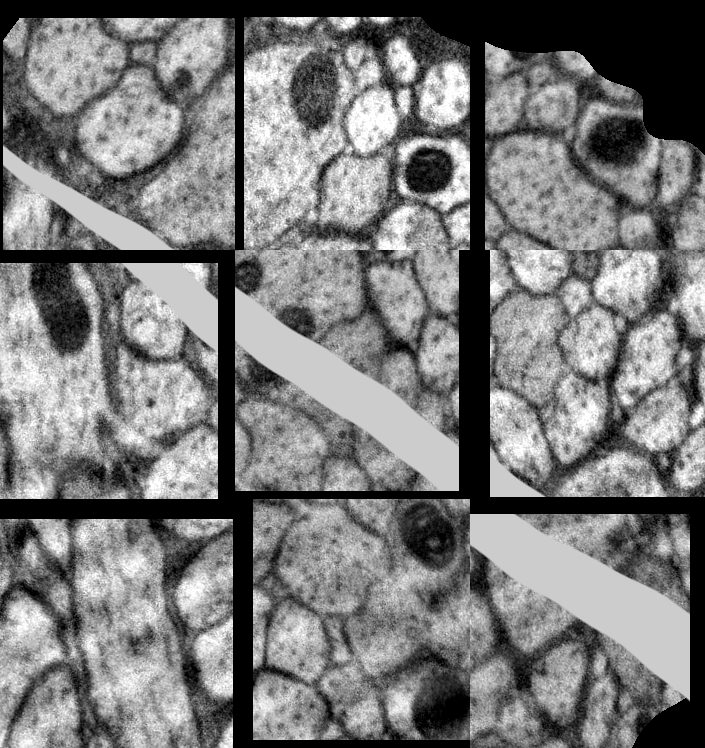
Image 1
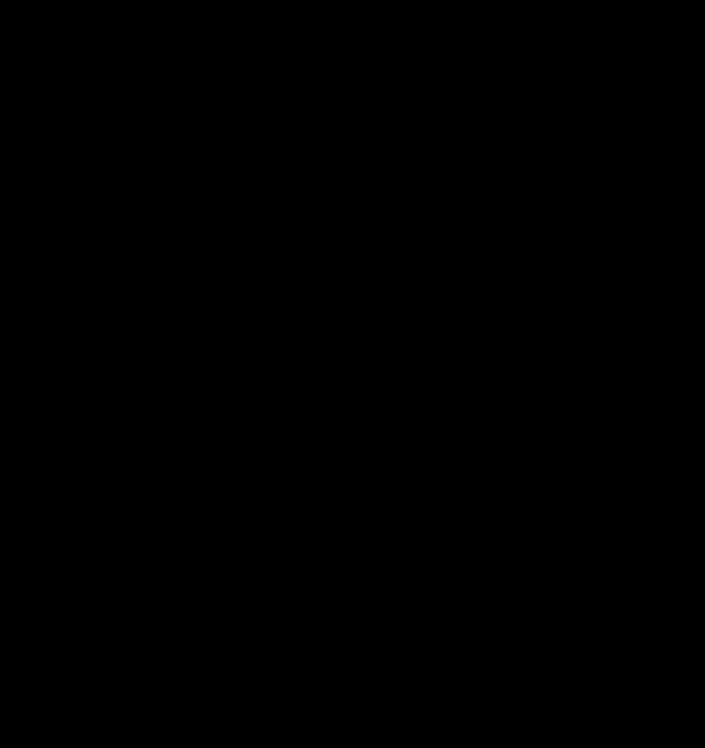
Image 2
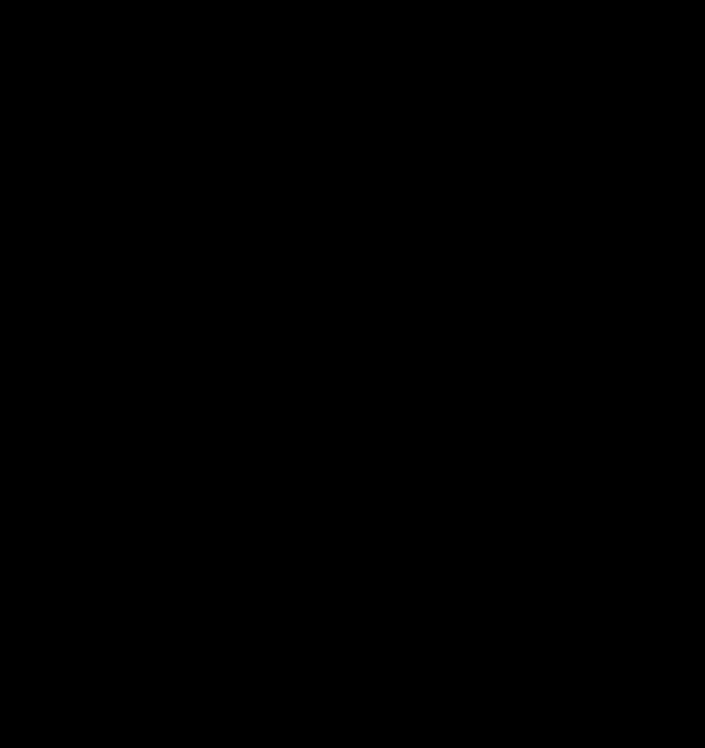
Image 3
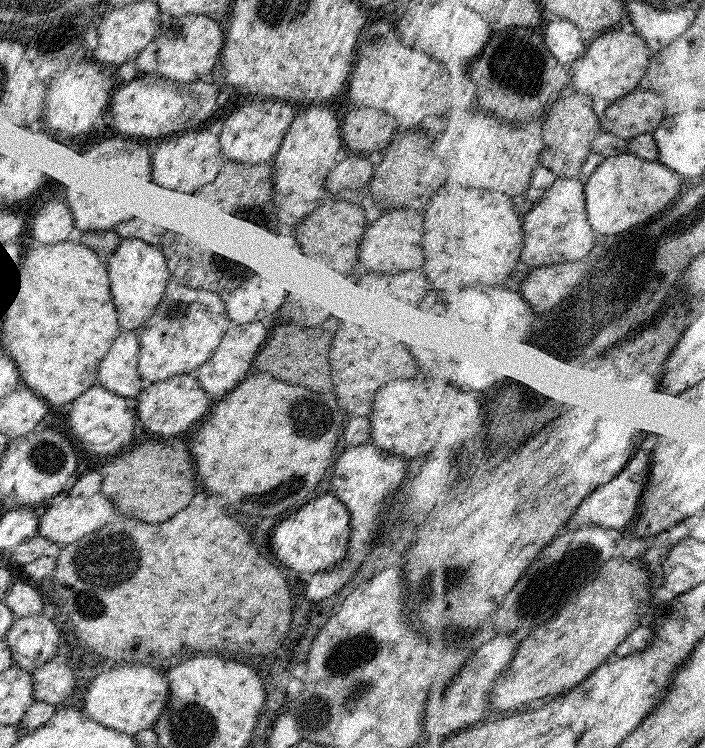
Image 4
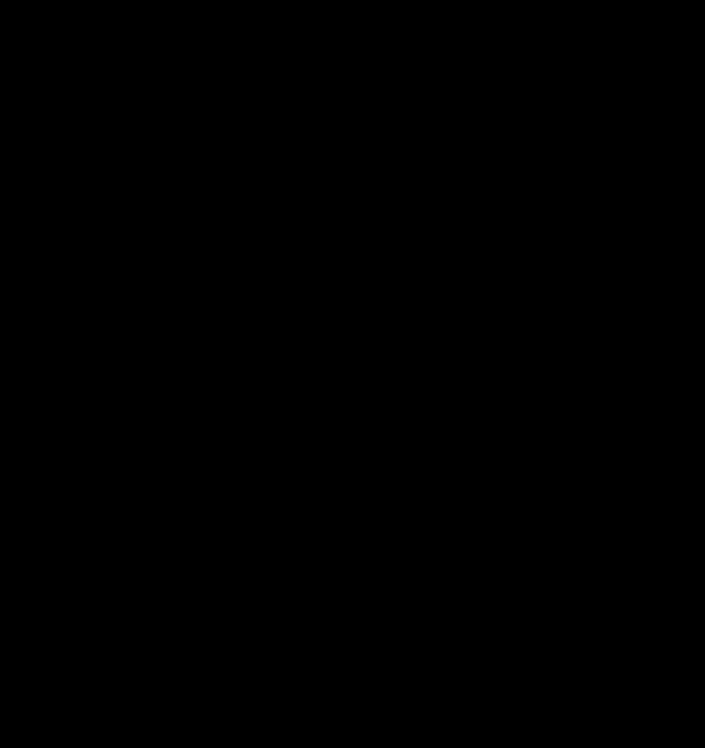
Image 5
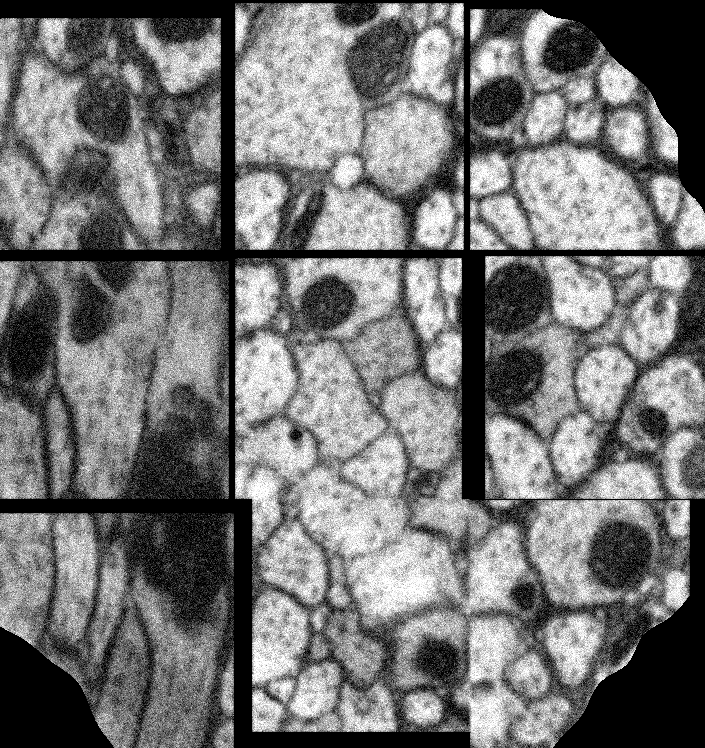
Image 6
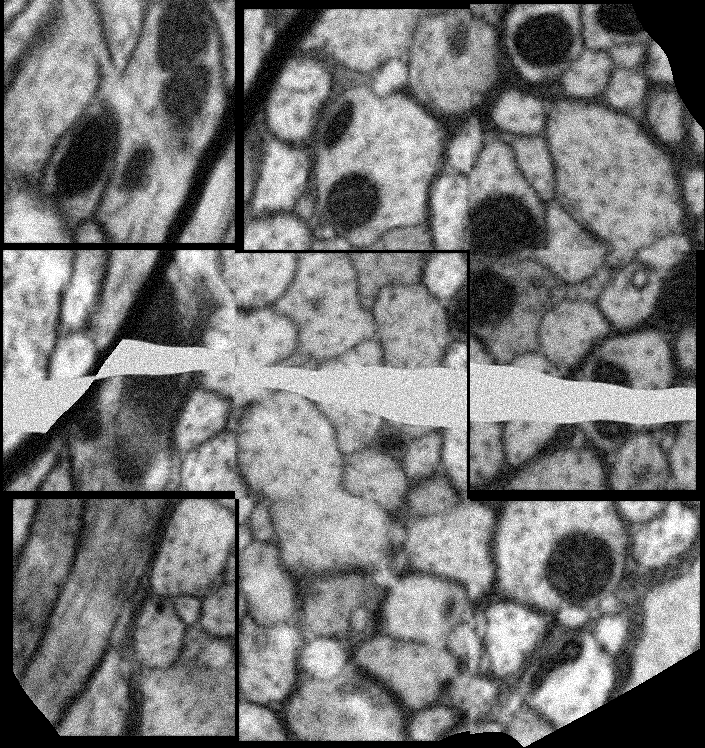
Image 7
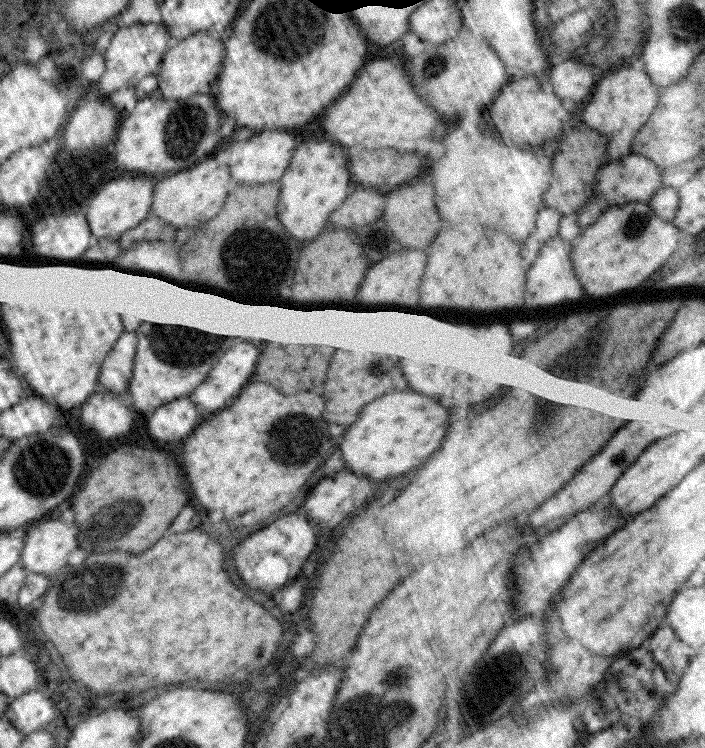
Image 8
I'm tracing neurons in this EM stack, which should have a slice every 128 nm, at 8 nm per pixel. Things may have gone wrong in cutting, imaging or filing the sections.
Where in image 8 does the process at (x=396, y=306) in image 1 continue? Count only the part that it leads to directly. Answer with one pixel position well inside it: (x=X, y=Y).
(x=237, y=369)

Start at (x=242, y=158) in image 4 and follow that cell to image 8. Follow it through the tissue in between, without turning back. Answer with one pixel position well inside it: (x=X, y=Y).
(x=263, y=159)

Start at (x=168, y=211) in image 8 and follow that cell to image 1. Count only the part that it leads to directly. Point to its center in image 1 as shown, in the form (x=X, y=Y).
(x=591, y=346)

